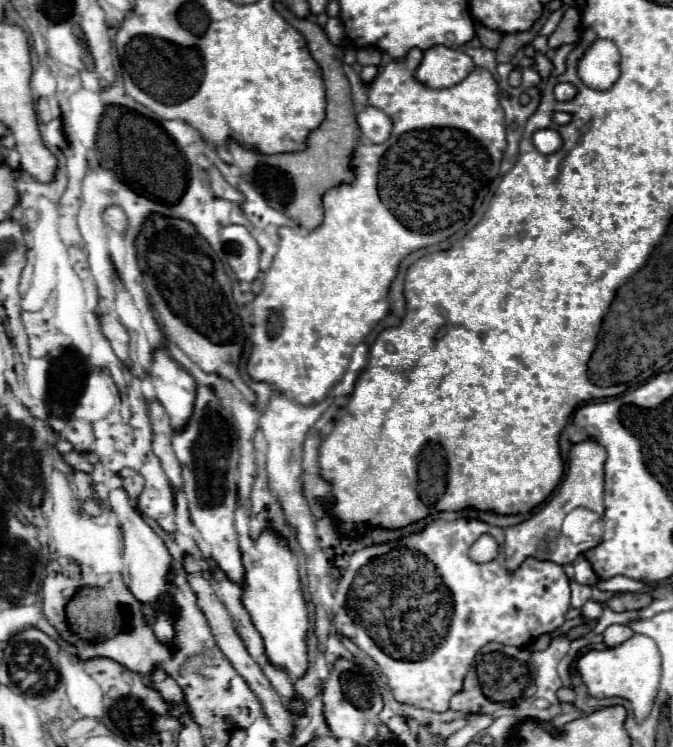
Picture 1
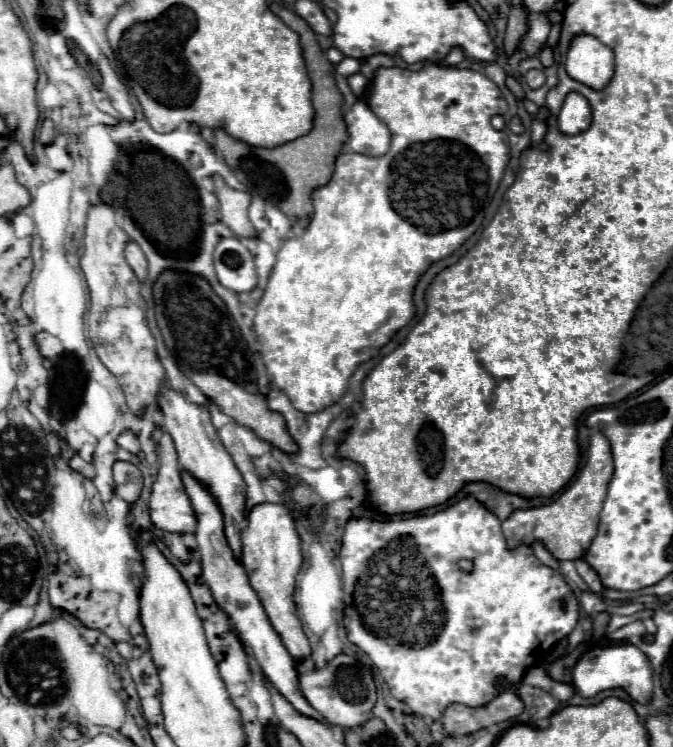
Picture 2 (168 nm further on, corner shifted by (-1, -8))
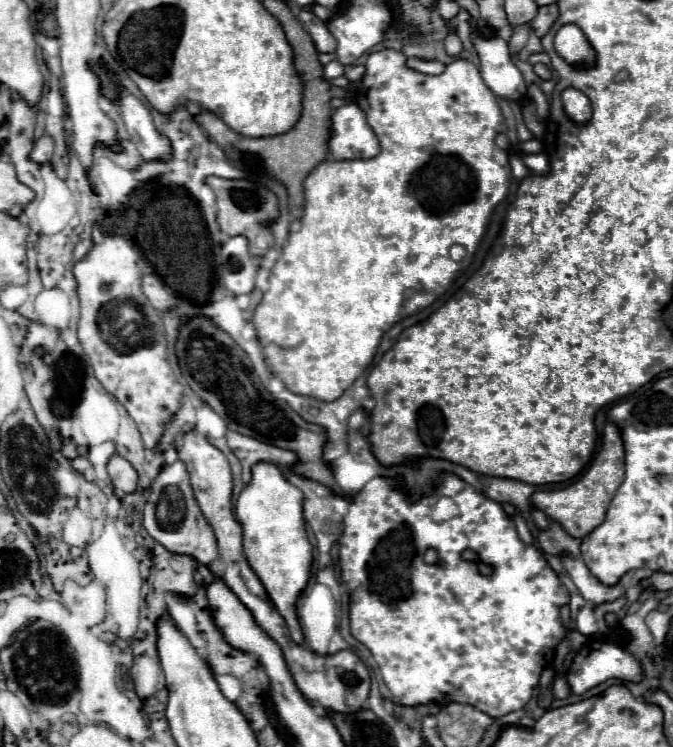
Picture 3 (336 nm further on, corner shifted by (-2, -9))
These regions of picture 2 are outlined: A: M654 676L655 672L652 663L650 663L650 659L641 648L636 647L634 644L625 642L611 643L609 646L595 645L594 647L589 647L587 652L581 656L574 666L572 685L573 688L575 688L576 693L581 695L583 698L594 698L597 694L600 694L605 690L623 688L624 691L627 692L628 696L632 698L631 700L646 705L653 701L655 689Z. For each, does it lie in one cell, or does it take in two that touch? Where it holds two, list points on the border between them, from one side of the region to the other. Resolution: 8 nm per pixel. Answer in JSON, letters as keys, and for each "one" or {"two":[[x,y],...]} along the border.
{"A":"one"}

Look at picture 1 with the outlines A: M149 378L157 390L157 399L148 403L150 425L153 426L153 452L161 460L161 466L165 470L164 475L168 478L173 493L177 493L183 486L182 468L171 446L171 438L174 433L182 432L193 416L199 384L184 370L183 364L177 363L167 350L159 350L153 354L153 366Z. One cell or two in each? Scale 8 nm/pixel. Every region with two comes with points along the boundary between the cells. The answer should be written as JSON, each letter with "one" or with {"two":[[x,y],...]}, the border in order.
{"A":{"two":[[156,399],[167,414],[170,427],[174,432]]}}

